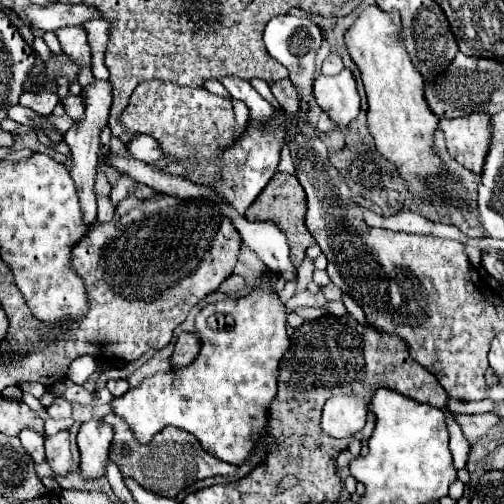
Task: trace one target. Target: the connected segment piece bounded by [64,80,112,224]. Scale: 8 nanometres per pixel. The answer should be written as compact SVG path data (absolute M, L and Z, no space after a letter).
M92 80L84 92L84 112L86 116L80 122L74 122L70 130L64 134L64 142L70 148L72 154L72 170L70 176L76 182L76 190L80 196L80 204L84 210L84 222L92 224L96 222L96 194L94 194L94 178L96 178L96 166L98 166L98 152L100 152L100 132L108 124L110 116L110 104L112 104L112 86L106 80Z

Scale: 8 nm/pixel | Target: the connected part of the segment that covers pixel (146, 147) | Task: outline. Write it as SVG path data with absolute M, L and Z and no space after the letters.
M134 134L130 144L126 144L126 152L132 158L148 162L148 164L158 164L158 160L164 158L158 142L152 136L146 136L146 134Z

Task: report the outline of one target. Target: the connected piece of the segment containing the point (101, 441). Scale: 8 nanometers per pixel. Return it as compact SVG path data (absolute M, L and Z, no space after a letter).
M94 416L80 426L78 450L80 450L80 474L84 478L102 478L106 474L112 434L114 434L112 428L104 424L100 416Z

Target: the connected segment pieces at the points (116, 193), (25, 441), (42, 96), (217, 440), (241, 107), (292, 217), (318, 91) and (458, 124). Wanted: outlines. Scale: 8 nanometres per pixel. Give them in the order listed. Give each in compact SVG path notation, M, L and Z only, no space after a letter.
M122 176L120 180L118 180L118 184L112 188L112 192L110 192L110 202L116 206L120 200L124 200L126 196L130 196L130 192L132 192L132 186L134 186L136 182L132 180L132 178L126 178L126 176Z
M22 430L20 440L22 440L22 446L28 450L28 454L34 458L36 464L44 462L44 458L46 458L46 454L44 454L44 436L40 432Z
M24 92L20 96L20 104L28 106L44 116L50 116L54 106L58 104L58 96L54 92Z
M254 288L244 298L226 300L226 312L236 322L232 330L212 330L206 324L216 312L218 304L208 304L196 318L202 348L190 366L158 372L124 396L112 398L110 404L114 414L126 420L140 444L150 442L164 426L178 426L194 434L208 454L242 466L252 456L256 442L266 434L268 408L276 396L278 364L290 346L286 312L276 292L260 288Z
M236 98L232 100L232 104L234 104L234 112L236 112L236 138L240 138L242 132L244 132L244 128L246 128L250 110L248 110L248 106L246 106L244 102L240 102L240 100L236 100Z
M282 172L274 174L274 178L266 184L266 188L254 200L254 204L250 204L250 208L246 210L248 220L272 220L284 230L284 234L290 242L290 260L296 268L304 260L306 248L316 244L314 236L310 236L306 224L304 224L304 214L306 214L306 194L304 194L298 178L294 174L282 174Z
M348 68L336 76L320 76L314 82L314 98L336 126L350 124L360 112L360 96Z
M476 112L466 118L442 118L438 128L446 134L450 156L480 174L490 146L490 116Z

